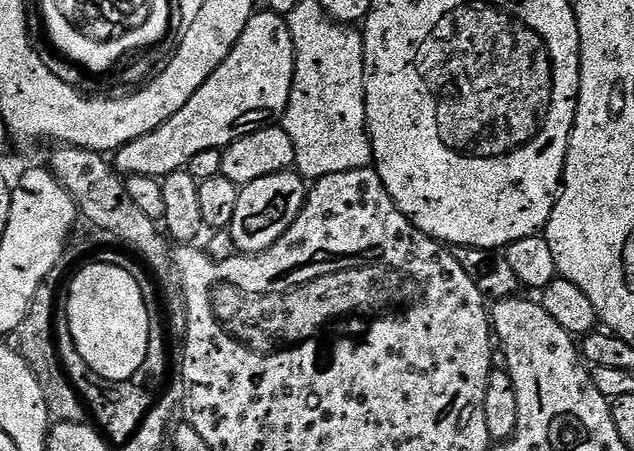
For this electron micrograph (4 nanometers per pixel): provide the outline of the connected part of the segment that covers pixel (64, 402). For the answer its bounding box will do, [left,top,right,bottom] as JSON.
[19,282,87,424]

